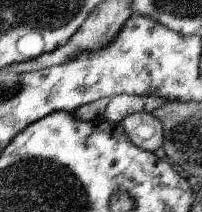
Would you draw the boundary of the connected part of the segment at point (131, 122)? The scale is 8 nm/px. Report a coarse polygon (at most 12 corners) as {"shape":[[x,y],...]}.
{"shape":[[150,112],[121,121],[130,141],[149,153],[164,145],[162,123]]}

